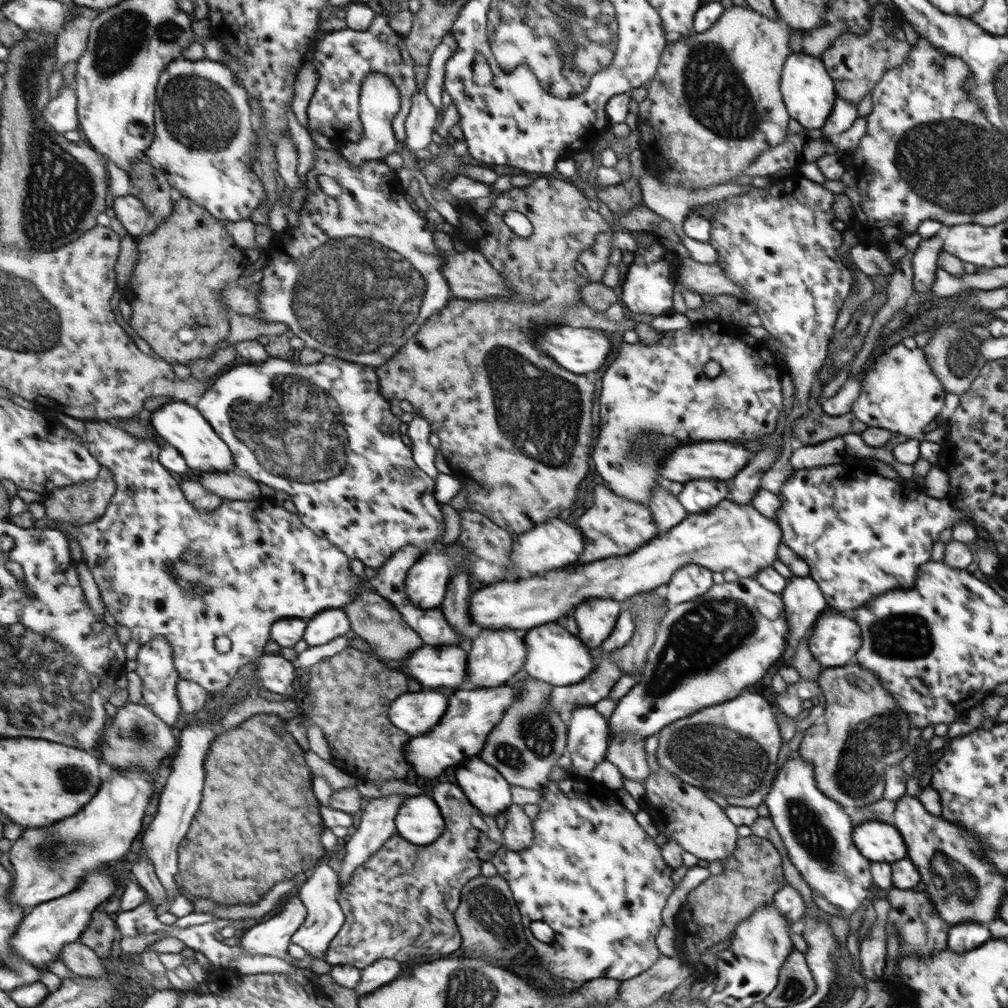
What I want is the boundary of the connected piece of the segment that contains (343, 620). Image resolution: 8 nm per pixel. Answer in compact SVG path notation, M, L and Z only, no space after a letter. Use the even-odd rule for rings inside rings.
M344 608L321 612L309 620L306 640L312 646L324 646L353 630L353 621Z

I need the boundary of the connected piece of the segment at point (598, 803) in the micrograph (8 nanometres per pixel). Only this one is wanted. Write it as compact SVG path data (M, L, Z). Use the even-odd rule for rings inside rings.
M571 775L558 782L548 781L540 789L539 812L533 824L534 842L530 848L522 852L512 852L510 848L502 846L493 856L491 863L496 867L498 875L504 877L513 891L514 898L520 905L521 916L524 918L525 932L529 935L530 944L538 948L538 956L542 956L544 966L560 978L568 978L576 982L586 983L590 980L612 978L619 981L634 978L649 970L656 960L662 956L662 948L658 948L658 932L666 928L666 908L670 908L670 896L678 892L678 880L674 880L674 864L666 860L666 848L658 844L650 832L646 832L646 824L638 824L638 816L626 808L626 800L622 800L622 792L615 788L608 788L606 784L596 783L593 778L579 778ZM532 922L546 922L554 931L555 939L552 944L544 943L530 932Z

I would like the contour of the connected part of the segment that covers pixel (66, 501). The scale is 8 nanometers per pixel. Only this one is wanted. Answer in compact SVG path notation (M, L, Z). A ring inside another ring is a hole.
M103 466L100 478L92 485L60 488L45 502L46 519L62 522L67 527L71 522L86 525L100 520L113 503L117 482L114 472Z

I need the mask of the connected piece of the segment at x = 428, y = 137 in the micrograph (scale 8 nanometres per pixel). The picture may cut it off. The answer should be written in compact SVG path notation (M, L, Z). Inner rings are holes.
M425 88L416 90L411 103L412 110L405 122L405 143L413 154L426 149L432 142L432 133L440 122L441 110L428 100Z

